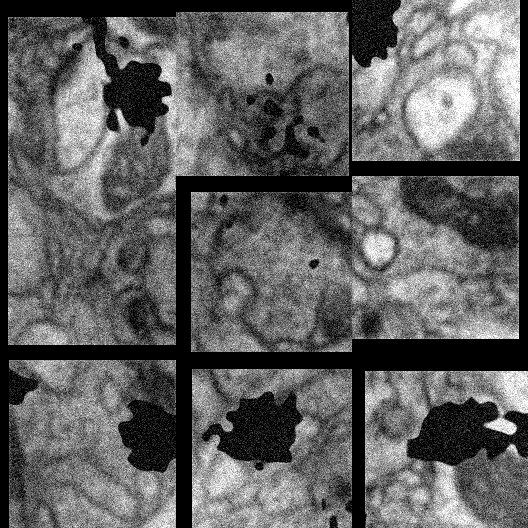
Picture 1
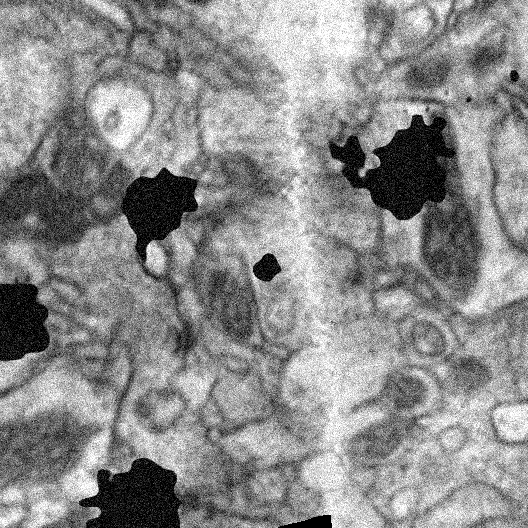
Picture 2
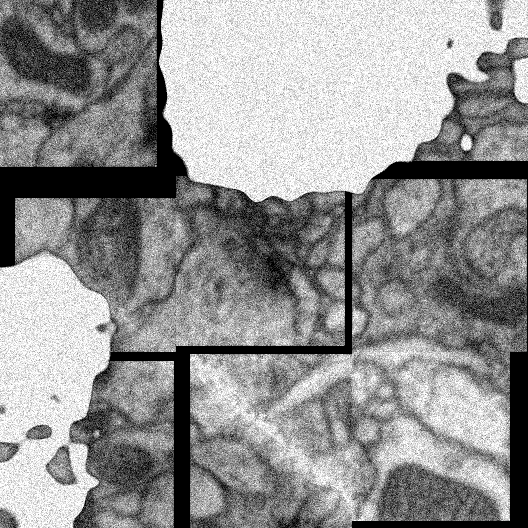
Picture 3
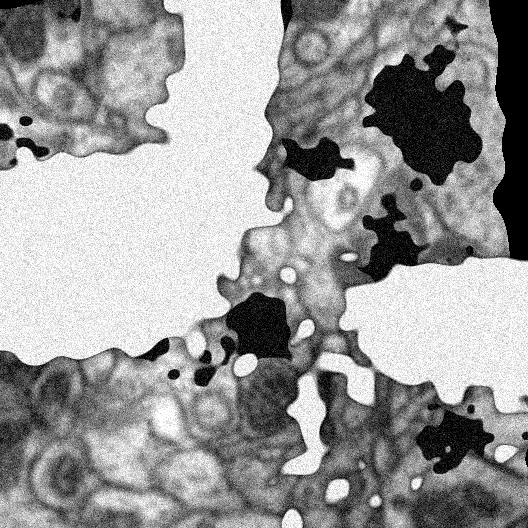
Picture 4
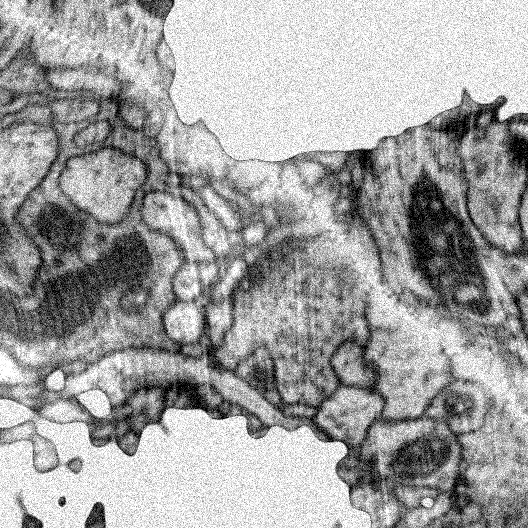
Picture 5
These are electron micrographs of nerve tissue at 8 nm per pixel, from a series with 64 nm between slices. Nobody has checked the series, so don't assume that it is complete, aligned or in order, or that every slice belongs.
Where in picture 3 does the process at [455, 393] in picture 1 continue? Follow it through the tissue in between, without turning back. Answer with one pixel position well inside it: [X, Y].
[368, 429]

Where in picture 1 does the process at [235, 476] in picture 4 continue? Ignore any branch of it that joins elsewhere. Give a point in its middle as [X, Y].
[329, 394]

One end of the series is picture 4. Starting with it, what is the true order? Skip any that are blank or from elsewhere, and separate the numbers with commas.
4, 2, 1, 5, 3

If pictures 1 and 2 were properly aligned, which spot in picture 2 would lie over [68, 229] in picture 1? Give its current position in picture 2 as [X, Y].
[503, 325]

